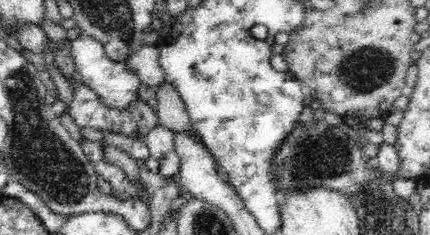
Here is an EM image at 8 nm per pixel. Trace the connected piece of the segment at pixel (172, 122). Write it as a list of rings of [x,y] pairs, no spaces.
[[[166,80],[157,89],[157,104],[158,120],[162,126],[172,130],[174,134],[180,132],[198,135],[192,128],[184,101]]]

